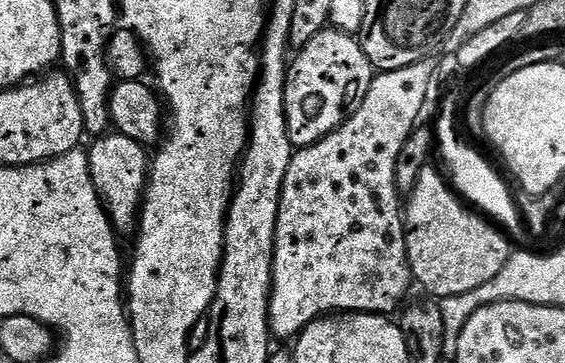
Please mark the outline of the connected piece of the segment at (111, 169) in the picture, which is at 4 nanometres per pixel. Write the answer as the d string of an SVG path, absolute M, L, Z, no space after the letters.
M114 131L96 136L91 143L91 149L86 150L86 155L89 159L93 187L99 200L103 202L103 209L120 234L127 233L130 229L132 232L137 225L141 194L149 172L149 153L143 150L146 148L140 142Z

